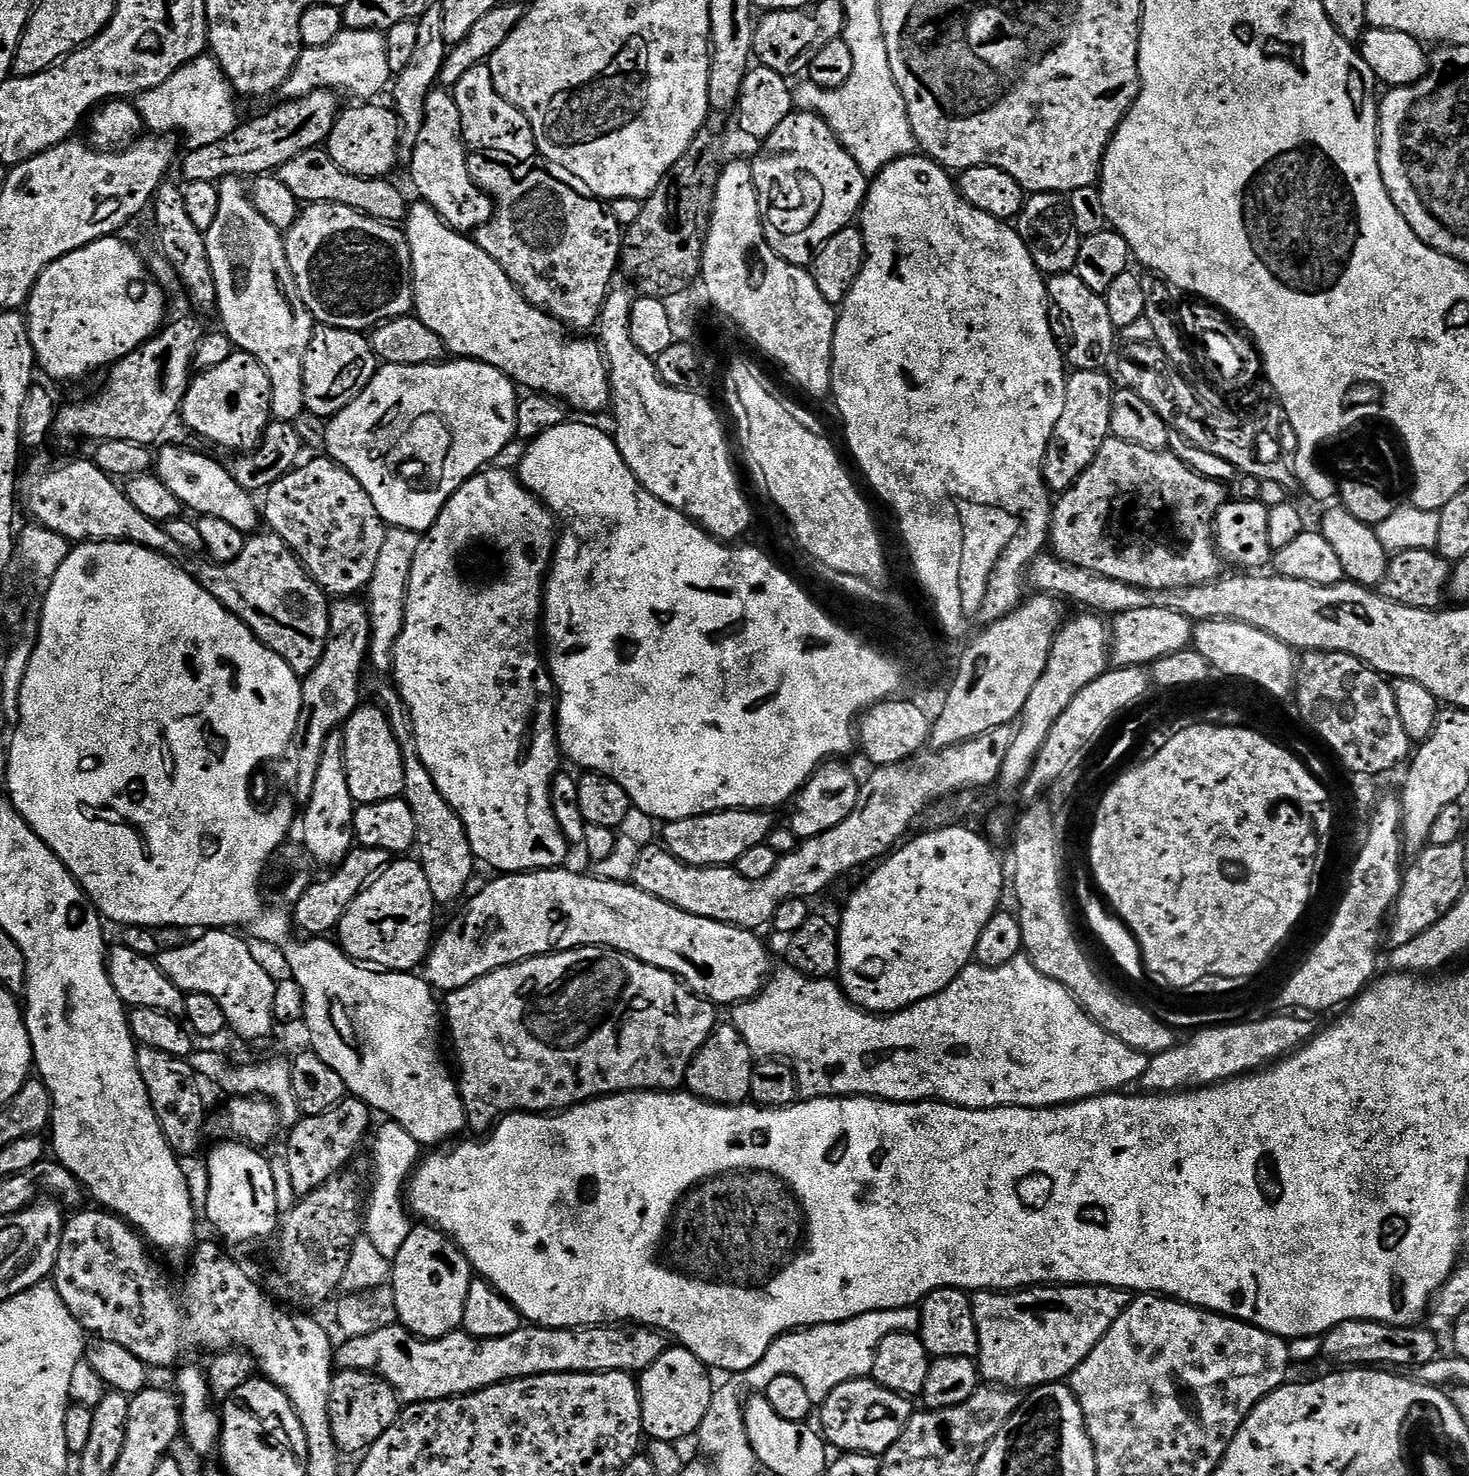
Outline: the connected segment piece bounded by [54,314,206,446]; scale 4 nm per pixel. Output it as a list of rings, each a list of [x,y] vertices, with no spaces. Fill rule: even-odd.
[[[187,314],[181,320],[165,323],[156,335],[152,336],[138,350],[126,354],[117,364],[107,369],[108,389],[92,396],[89,400],[80,400],[77,404],[68,404],[59,409],[56,414],[55,435],[65,436],[68,440],[92,440],[103,442],[106,440],[125,440],[139,444],[155,445],[155,440],[167,430],[180,415],[180,407],[184,395],[194,375],[192,359],[198,350],[198,342],[202,342],[206,325],[196,314]]]

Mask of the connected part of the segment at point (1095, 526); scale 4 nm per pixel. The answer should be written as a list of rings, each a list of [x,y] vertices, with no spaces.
[[[1111,435],[1106,442],[1102,442],[1102,450],[1098,450],[1098,458],[1094,458],[1094,462],[1090,462],[1090,466],[1082,474],[1082,478],[1078,478],[1075,486],[1069,488],[1057,499],[1060,501],[1055,501],[1052,504],[1052,521],[1048,527],[1050,548],[1059,559],[1066,561],[1067,564],[1077,564],[1080,568],[1090,570],[1097,576],[1126,582],[1130,586],[1144,588],[1148,592],[1161,592],[1167,588],[1189,588],[1195,584],[1207,584],[1221,575],[1222,557],[1216,547],[1214,525],[1220,507],[1228,503],[1229,499],[1230,493],[1218,481],[1211,480],[1210,477],[1203,476],[1200,472],[1195,472],[1182,457],[1175,456],[1172,450],[1147,448],[1141,444],[1126,442],[1122,438]]]

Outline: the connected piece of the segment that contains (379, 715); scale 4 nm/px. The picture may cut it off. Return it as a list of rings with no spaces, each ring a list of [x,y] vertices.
[[[372,702],[361,703],[343,724],[346,783],[350,786],[352,799],[362,805],[403,797],[406,782],[404,755],[383,708]]]

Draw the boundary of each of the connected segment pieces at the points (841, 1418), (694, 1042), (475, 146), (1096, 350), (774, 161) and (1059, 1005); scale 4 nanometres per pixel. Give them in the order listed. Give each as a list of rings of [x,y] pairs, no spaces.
[[[871,1378],[851,1380],[838,1386],[838,1390],[834,1390],[830,1398],[819,1405],[818,1428],[825,1441],[833,1449],[837,1448],[837,1453],[880,1458],[890,1450],[890,1446],[894,1446],[894,1442],[898,1442],[902,1430],[906,1430],[914,1411],[912,1404],[909,1397],[894,1394],[894,1390],[886,1390],[886,1386],[877,1384]]]
[[[575,948],[569,952],[553,952],[550,956],[535,956],[529,960],[523,960],[517,964],[511,964],[505,968],[494,970],[490,974],[486,974],[482,978],[478,978],[474,982],[470,982],[470,986],[462,986],[456,992],[447,993],[448,1008],[446,1004],[446,1032],[452,1035],[452,1048],[456,1051],[456,1060],[460,1063],[460,1072],[458,1068],[458,1083],[460,1085],[460,1097],[464,1103],[464,1119],[469,1129],[480,1132],[476,1134],[487,1134],[496,1127],[498,1121],[506,1116],[512,1115],[514,1112],[538,1112],[541,1114],[559,1114],[565,1108],[573,1108],[575,1104],[584,1104],[587,1100],[596,1100],[600,1096],[613,1096],[619,1092],[675,1092],[685,1087],[684,1079],[690,1070],[690,1062],[698,1054],[698,1050],[702,1050],[702,1046],[706,1042],[706,1038],[710,1038],[710,1034],[715,1030],[718,1017],[717,1005],[710,1000],[705,1000],[703,996],[697,996],[683,980],[679,980],[674,974],[670,974],[666,970],[662,970],[658,966],[650,966],[646,962],[642,962],[633,956],[627,956],[625,952],[616,952],[612,948]]]
[[[487,64],[474,66],[467,74],[458,78],[454,95],[458,102],[458,114],[462,114],[462,134],[465,145],[477,152],[497,152],[510,154],[510,158],[531,160],[537,155],[534,130],[522,114],[494,86],[494,78],[490,74]]]
[[[1075,271],[1064,272],[1060,276],[1048,276],[1046,283],[1051,307],[1055,311],[1057,308],[1064,315],[1064,320],[1068,323],[1069,330],[1072,331],[1072,341],[1066,344],[1067,363],[1078,372],[1107,369],[1109,367],[1107,364],[1112,360],[1112,351],[1116,348],[1116,342],[1118,343],[1118,330],[1114,326],[1114,322],[1110,322],[1110,314],[1106,311],[1103,295],[1090,290],[1090,286],[1086,286],[1086,282],[1082,282],[1082,278],[1078,278]]]
[[[794,110],[778,125],[778,130],[762,141],[760,157],[751,161],[754,186],[760,199],[760,217],[764,223],[764,237],[768,245],[782,259],[799,268],[808,268],[826,238],[834,238],[838,230],[849,227],[857,219],[864,207],[864,197],[868,195],[869,177],[850,158],[842,142],[830,130],[822,117],[811,110]]]
[[[1024,954],[1006,962],[1006,966],[997,968],[983,968],[981,964],[973,962],[963,968],[958,978],[954,978],[954,982],[950,982],[950,986],[946,986],[946,990],[942,990],[937,996],[926,998],[914,1006],[883,1018],[853,1004],[835,979],[815,980],[790,967],[779,968],[771,973],[759,996],[752,1000],[743,1000],[731,1009],[730,1023],[738,1030],[738,1034],[742,1034],[742,1038],[746,1038],[746,1046],[750,1046],[753,1057],[787,1060],[796,1071],[801,1097],[810,1100],[819,1100],[822,1096],[875,1096],[881,1100],[892,1100],[895,1104],[938,1100],[945,1104],[957,1104],[960,1108],[1058,1108],[1062,1104],[1073,1104],[1091,1096],[1102,1096],[1127,1089],[1127,1084],[1135,1085],[1139,1081],[1148,1065],[1148,1056],[1145,1053],[1126,1046],[1126,1042],[1110,1035],[1099,1022],[1084,1011],[1083,1006],[1068,993],[1066,986],[1054,982],[1054,978],[1046,978],[1046,974],[1039,972]]]

